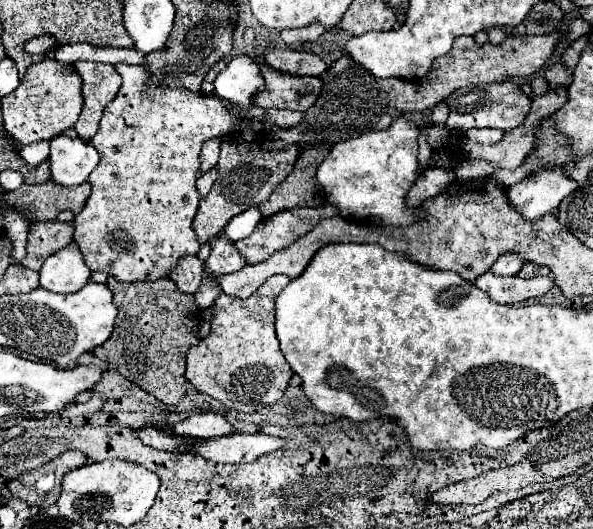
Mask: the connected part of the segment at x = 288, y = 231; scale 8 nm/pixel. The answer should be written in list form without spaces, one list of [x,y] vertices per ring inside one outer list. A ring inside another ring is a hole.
[[[319,206],[319,208],[293,208],[293,210],[285,210],[285,212],[279,212],[279,214],[273,214],[269,218],[263,218],[255,232],[245,238],[245,240],[239,240],[235,246],[239,248],[241,256],[249,262],[249,264],[257,264],[257,262],[263,262],[267,260],[273,252],[277,250],[283,250],[287,246],[291,246],[297,238],[305,236],[309,230],[315,228],[315,224],[323,218],[329,218],[329,216],[335,216],[337,214],[337,208],[333,206]]]

